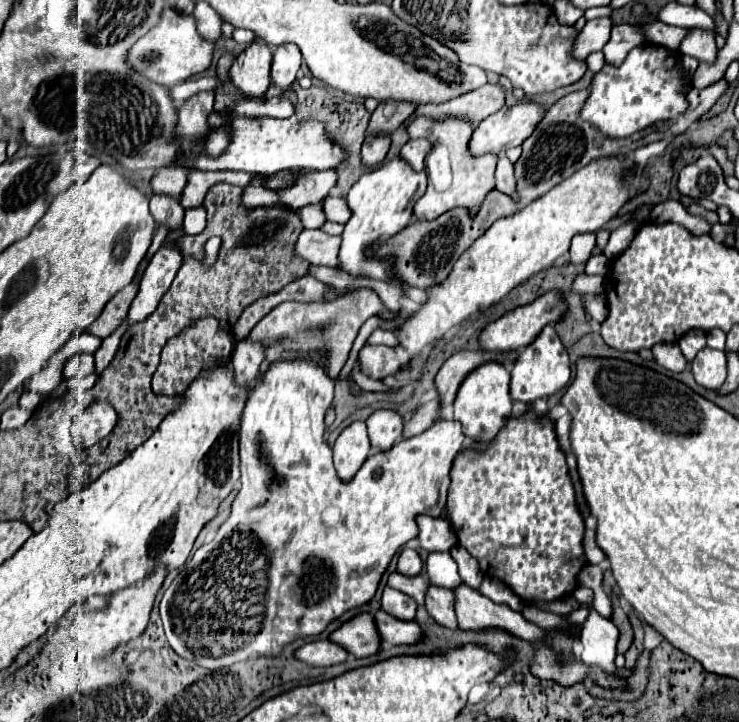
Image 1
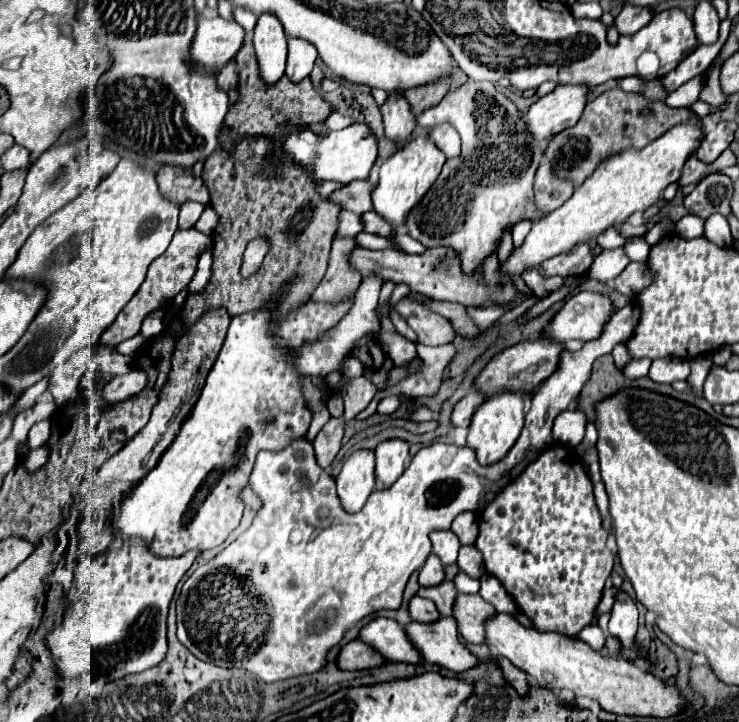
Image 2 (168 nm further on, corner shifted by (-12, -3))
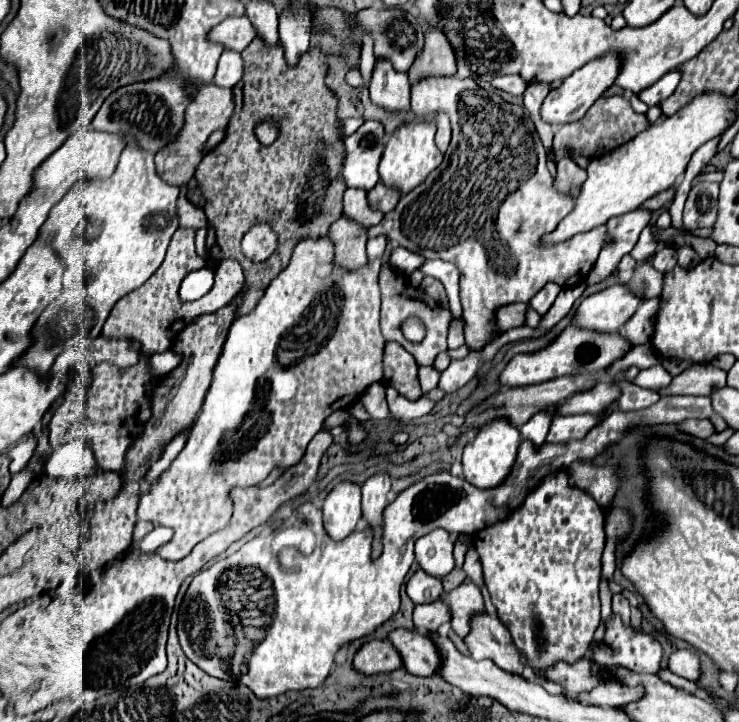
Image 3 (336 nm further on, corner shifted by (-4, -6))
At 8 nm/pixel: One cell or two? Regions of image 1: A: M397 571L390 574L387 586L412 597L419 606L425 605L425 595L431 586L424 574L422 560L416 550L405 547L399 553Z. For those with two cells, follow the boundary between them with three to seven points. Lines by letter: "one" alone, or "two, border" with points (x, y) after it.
A: two, border (397, 572), (410, 576), (421, 571), (423, 572)

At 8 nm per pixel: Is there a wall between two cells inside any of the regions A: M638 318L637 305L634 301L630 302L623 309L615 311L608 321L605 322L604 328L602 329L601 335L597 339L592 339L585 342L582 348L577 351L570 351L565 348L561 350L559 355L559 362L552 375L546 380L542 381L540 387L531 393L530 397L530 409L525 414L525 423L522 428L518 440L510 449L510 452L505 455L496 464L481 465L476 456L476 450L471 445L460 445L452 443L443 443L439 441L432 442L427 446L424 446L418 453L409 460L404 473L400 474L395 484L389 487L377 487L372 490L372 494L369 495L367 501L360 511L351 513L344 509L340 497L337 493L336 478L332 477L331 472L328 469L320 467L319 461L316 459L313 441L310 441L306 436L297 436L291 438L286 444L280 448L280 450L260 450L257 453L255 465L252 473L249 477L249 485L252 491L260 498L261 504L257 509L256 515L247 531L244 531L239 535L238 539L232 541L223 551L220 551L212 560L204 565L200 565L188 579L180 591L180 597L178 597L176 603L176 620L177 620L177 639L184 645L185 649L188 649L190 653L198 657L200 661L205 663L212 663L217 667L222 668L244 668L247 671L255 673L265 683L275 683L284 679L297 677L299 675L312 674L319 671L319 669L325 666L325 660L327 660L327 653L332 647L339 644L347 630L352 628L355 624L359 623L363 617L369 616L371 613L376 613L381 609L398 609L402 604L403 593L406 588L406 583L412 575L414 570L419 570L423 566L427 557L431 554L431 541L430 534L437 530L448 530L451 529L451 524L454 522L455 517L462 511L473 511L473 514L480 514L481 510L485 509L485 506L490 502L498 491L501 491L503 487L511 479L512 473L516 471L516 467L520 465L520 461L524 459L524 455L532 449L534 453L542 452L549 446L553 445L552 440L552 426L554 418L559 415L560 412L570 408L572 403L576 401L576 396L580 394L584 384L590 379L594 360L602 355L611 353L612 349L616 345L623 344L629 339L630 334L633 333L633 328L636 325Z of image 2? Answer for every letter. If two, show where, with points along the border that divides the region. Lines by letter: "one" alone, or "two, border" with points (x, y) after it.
A: one

